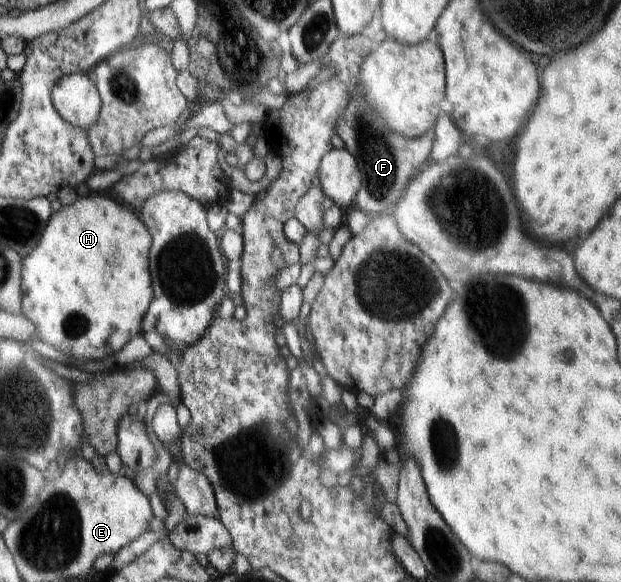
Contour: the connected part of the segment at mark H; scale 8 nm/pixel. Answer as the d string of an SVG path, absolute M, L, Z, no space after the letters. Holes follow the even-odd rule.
M80 196L73 204L59 208L57 212L52 212L49 222L35 245L35 248L22 258L22 310L27 320L33 322L37 327L39 340L57 350L67 352L78 360L101 360L115 352L119 352L129 340L135 338L142 330L142 320L147 312L149 303L153 300L153 289L151 286L151 275L149 272L149 253L151 248L151 234L143 226L137 212L120 203L120 200L107 198L107 196ZM109 256L115 258L113 264L109 264Z

